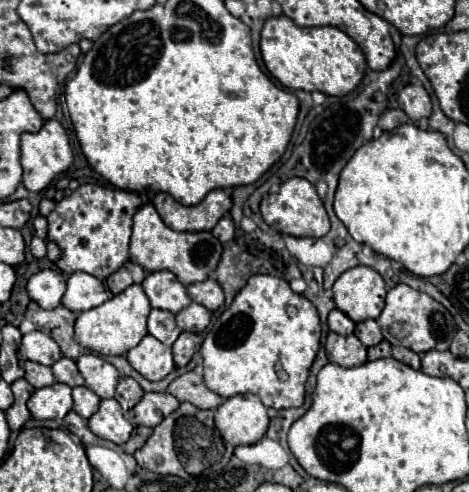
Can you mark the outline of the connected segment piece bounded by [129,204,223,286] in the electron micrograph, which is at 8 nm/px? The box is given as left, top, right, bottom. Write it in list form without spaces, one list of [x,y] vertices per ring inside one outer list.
[[[145,204],[137,210],[133,216],[133,234],[129,244],[129,258],[131,262],[139,264],[147,272],[157,270],[169,270],[173,272],[181,284],[189,286],[193,282],[203,282],[215,272],[219,264],[219,256],[223,252],[223,246],[211,232],[175,232],[165,226],[165,222],[159,218],[153,204]]]

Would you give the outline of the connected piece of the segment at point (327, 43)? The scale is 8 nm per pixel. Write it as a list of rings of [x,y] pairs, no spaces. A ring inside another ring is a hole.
[[[287,16],[269,18],[261,32],[261,56],[271,72],[283,86],[293,90],[323,92],[329,96],[345,96],[363,80],[367,62],[361,48],[339,28],[319,26],[301,28]]]

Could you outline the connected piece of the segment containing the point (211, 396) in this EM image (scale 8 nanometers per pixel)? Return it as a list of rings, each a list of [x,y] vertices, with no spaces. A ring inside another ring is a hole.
[[[185,372],[179,378],[175,378],[169,388],[169,394],[173,394],[179,402],[191,402],[197,408],[207,408],[207,410],[215,410],[221,404],[221,396],[211,392],[205,382],[203,376],[195,374],[195,372]]]

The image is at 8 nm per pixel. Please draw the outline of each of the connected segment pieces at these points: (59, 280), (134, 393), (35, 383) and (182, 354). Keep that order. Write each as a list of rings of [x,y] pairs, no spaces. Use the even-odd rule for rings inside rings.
[[[39,270],[29,278],[27,294],[45,310],[57,308],[65,294],[65,276],[59,270]]]
[[[121,378],[119,380],[115,400],[121,404],[123,410],[131,410],[141,398],[143,398],[143,390],[133,378]]]
[[[25,362],[23,368],[25,368],[25,380],[33,388],[45,388],[45,386],[51,386],[55,382],[49,366],[43,366],[43,364],[37,364],[37,362]]]
[[[181,332],[179,338],[173,344],[173,360],[175,360],[175,364],[179,368],[183,368],[191,360],[191,356],[201,348],[201,342],[203,342],[203,338],[199,334]]]

